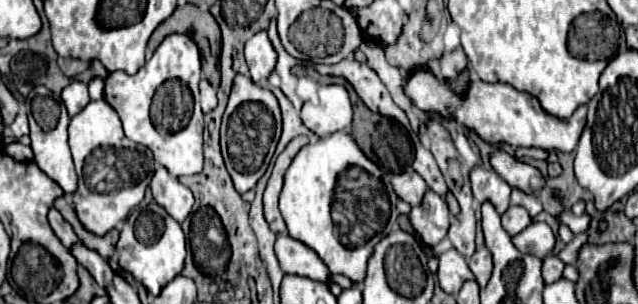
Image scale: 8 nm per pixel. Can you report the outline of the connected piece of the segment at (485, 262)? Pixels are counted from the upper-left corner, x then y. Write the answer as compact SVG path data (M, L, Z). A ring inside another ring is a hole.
M486 246L484 248L478 248L472 254L472 258L468 260L468 266L470 266L470 270L472 270L472 274L474 274L474 278L476 278L476 282L480 286L488 284L490 274L492 274L492 254L488 252Z

